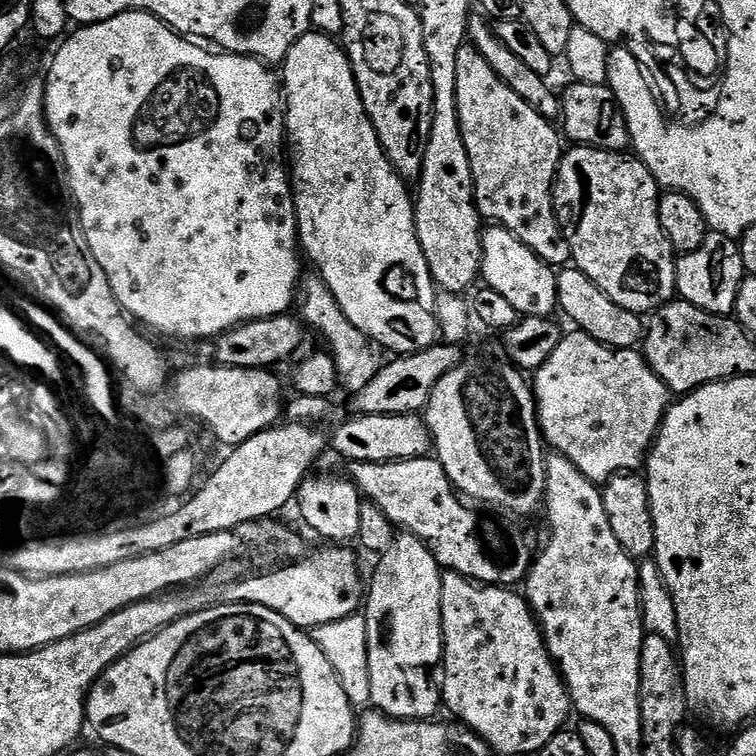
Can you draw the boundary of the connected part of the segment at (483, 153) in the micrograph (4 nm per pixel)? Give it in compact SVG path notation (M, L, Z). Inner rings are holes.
M471 46L458 50L458 122L462 126L462 142L466 142L466 154L470 154L476 208L481 217L510 230L542 262L567 265L572 251L560 230L554 203L556 171L562 155L561 133L553 121L542 118L534 106L522 102L490 70L490 62Z

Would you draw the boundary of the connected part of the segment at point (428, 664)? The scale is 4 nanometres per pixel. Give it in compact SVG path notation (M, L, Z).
M401 531L390 546L390 550L379 553L376 569L372 572L372 584L367 585L366 599L362 604L362 615L366 622L366 642L368 643L368 657L370 658L370 694L372 704L379 711L393 716L395 720L432 720L436 711L442 708L442 684L439 679L432 677L432 671L441 667L444 659L444 635L442 634L442 569L434 558L427 544L413 536L411 532Z

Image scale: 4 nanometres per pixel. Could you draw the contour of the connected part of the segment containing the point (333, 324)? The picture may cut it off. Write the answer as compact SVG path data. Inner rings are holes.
M313 274L313 276L305 275L303 277L298 289L298 308L299 304L299 319L311 331L313 328L328 343L326 348L332 356L333 362L336 363L339 383L344 388L348 387L349 393L352 394L360 392L362 386L370 386L370 382L374 382L374 378L386 363L385 353L382 351L381 345L373 342L365 332L358 330L358 326L354 326L354 322L350 322L350 318L346 318L346 314L342 314L342 306L338 306L330 286L323 276Z

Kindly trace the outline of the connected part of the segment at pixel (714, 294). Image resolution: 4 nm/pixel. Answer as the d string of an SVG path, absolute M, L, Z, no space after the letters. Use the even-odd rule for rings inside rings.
M709 231L702 246L693 252L685 252L676 261L676 296L685 300L690 306L698 306L698 310L706 310L715 316L732 316L736 311L738 290L746 278L739 243L726 234Z

